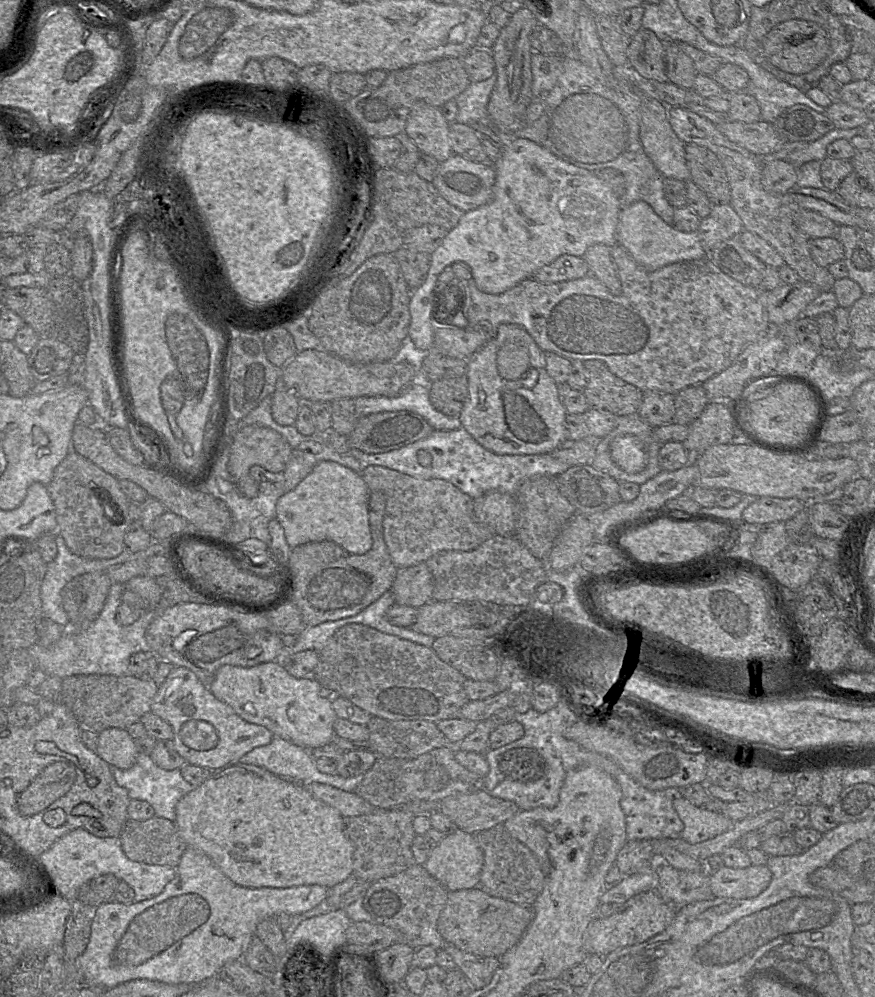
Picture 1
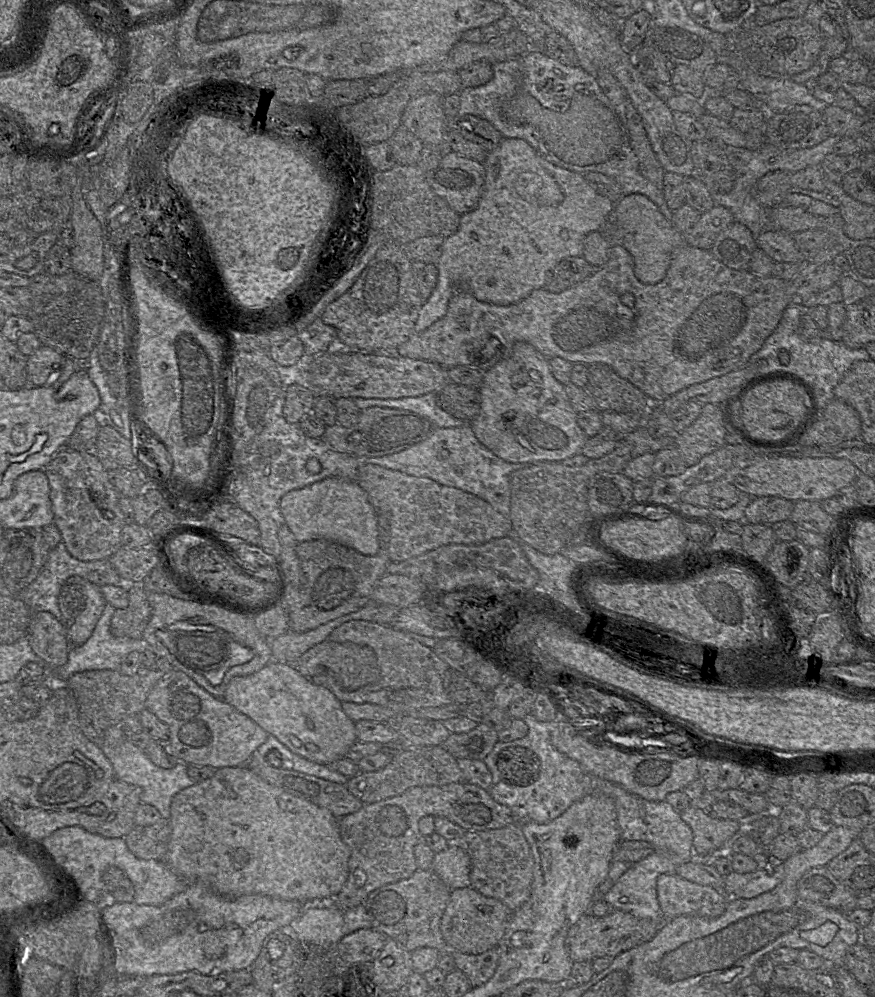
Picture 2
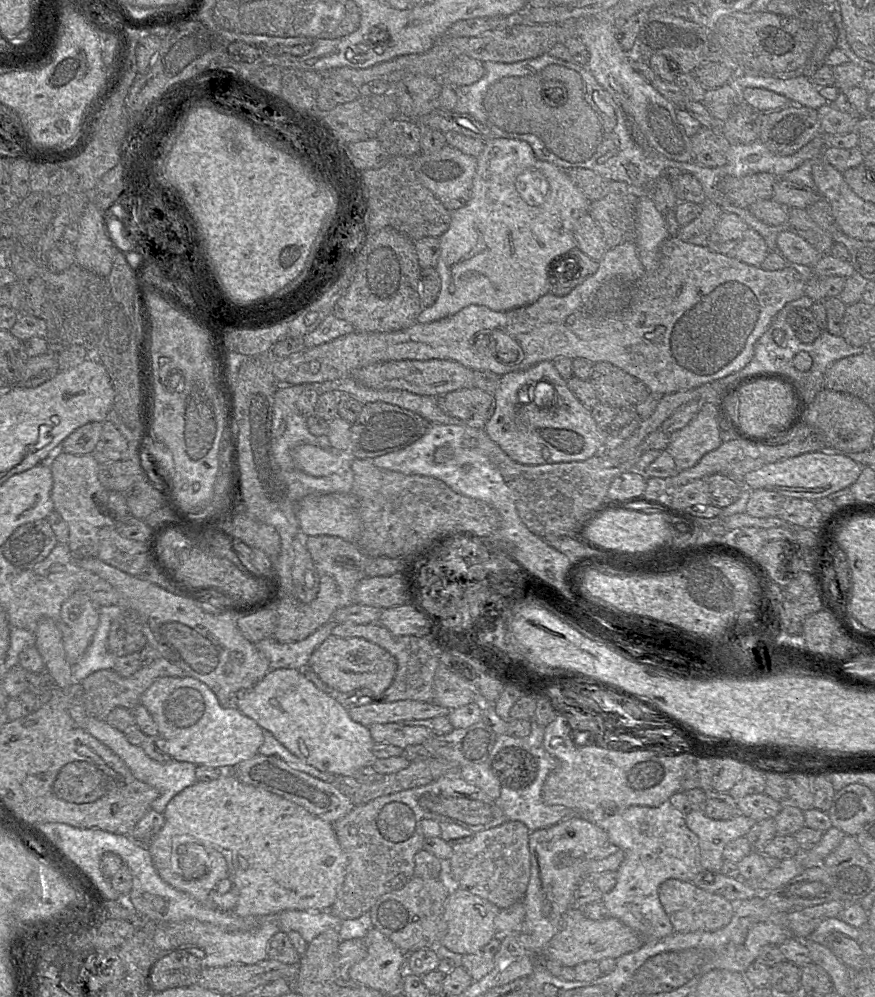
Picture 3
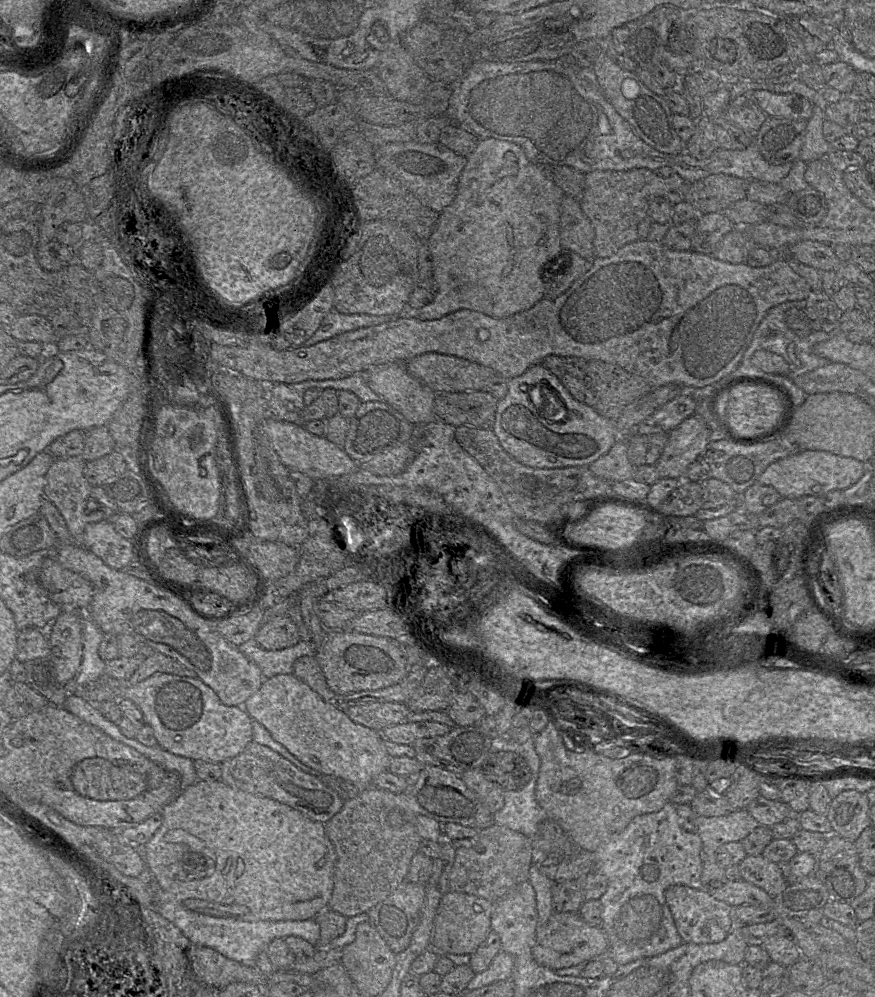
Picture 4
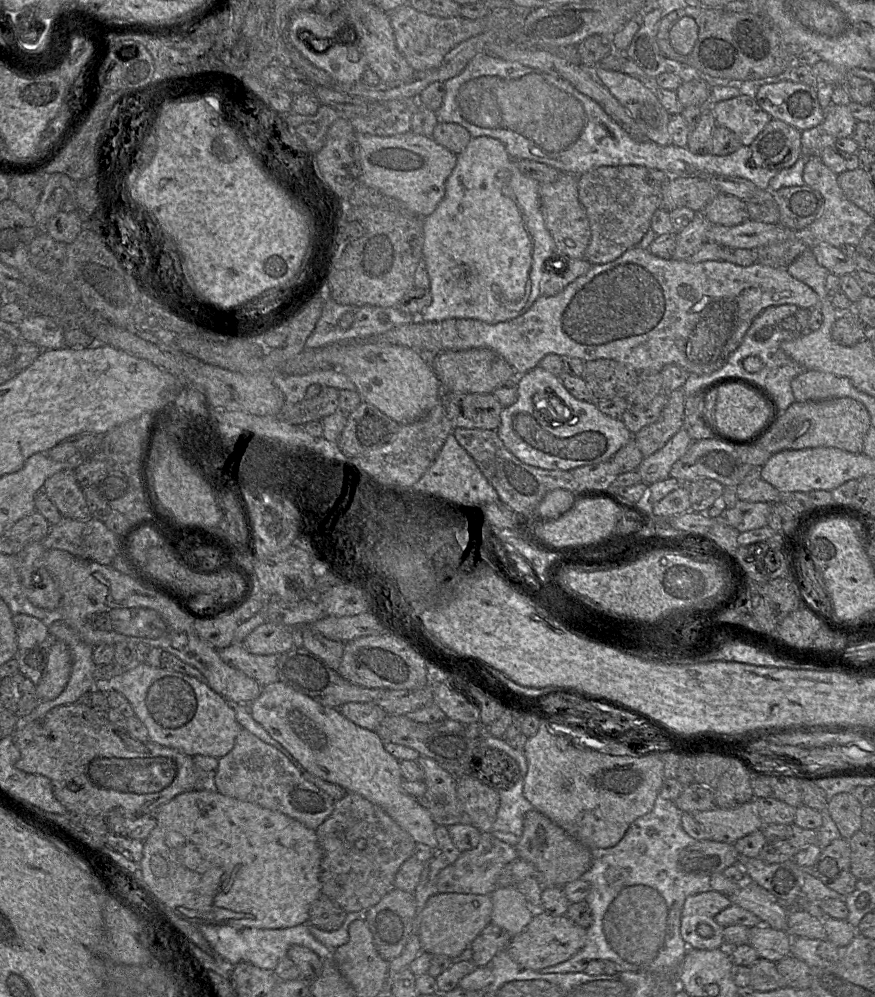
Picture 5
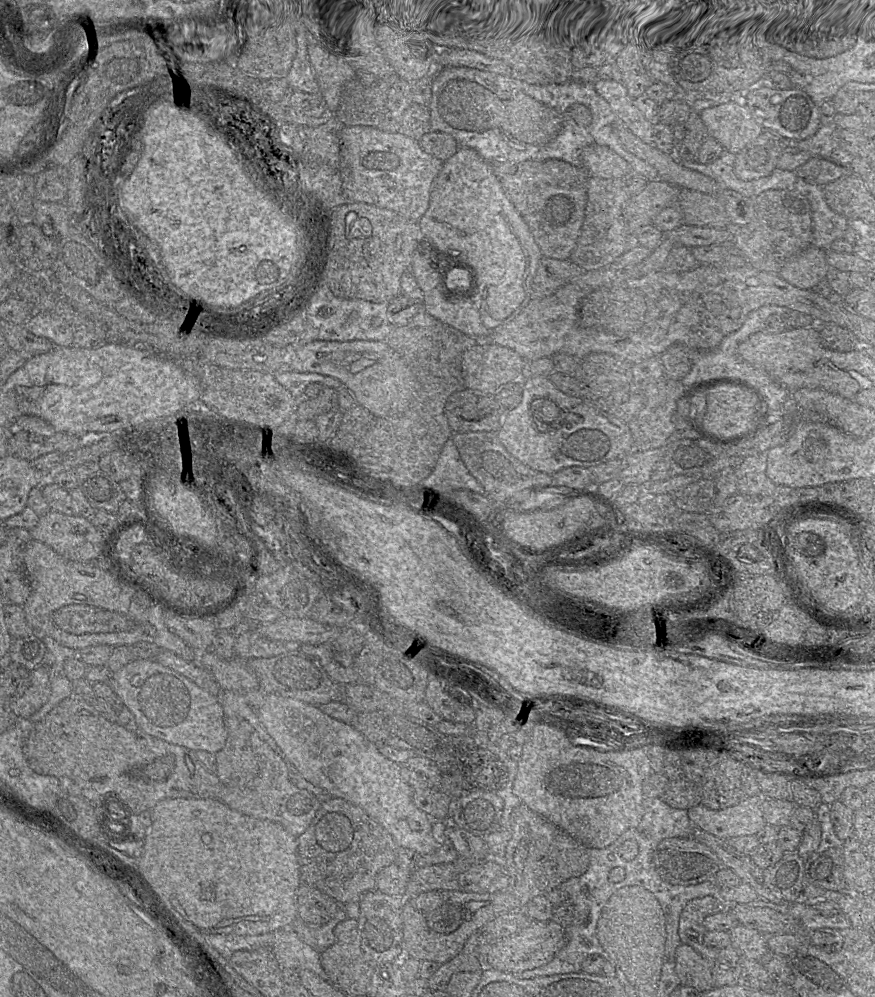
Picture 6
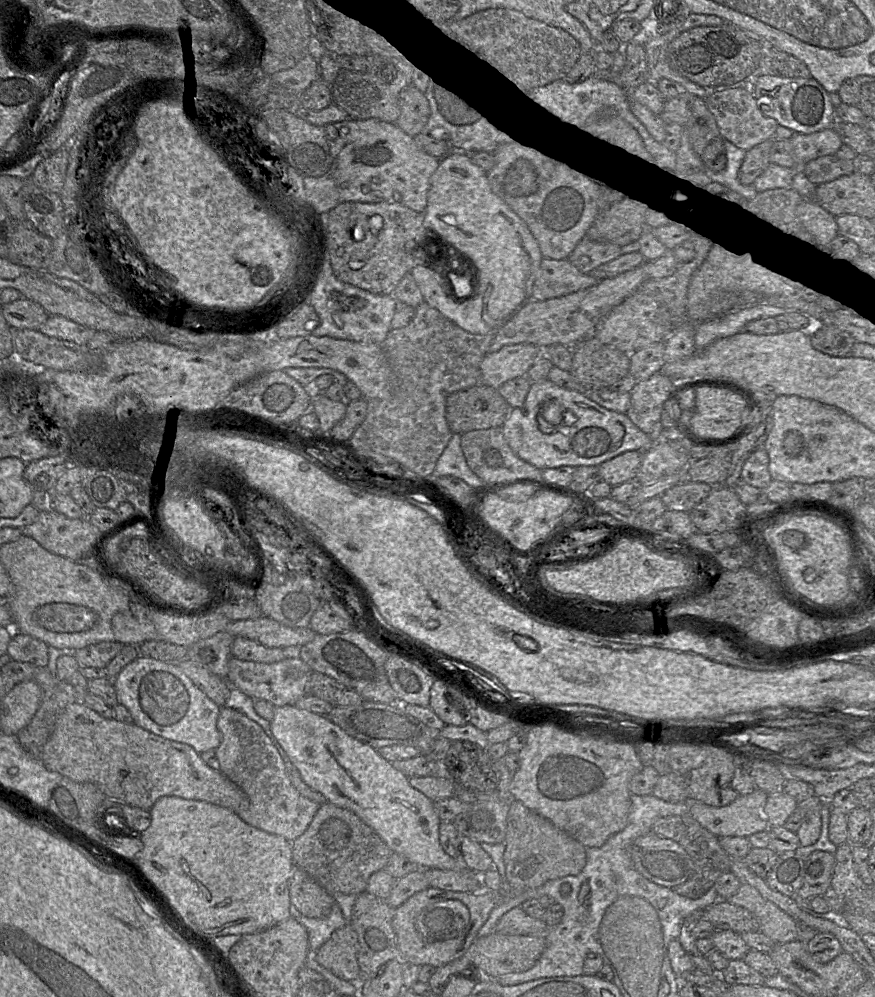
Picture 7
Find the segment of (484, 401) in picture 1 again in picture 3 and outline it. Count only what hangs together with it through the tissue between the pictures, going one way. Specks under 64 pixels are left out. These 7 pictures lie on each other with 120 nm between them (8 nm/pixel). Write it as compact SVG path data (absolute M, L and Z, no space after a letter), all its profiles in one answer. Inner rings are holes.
M541 361L526 370L510 372L500 377L500 383L493 393L495 399L495 410L484 427L489 438L495 442L513 461L523 465L543 465L562 462L584 461L599 454L604 448L605 428L597 425L591 415L591 409L586 408L576 396L568 389L565 381L553 365L553 361Z

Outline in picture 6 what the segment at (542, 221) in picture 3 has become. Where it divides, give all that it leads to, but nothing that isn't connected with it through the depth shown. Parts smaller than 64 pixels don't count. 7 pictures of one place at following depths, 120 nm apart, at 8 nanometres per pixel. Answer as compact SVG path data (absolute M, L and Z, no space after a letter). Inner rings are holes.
M460 147L453 156L444 161L443 166L433 184L433 191L431 193L429 208L419 220L419 225L421 229L421 243L413 254L411 268L414 272L419 287L424 294L423 308L432 317L446 325L459 330L467 336L473 337L475 339L486 339L491 334L512 321L517 315L519 315L528 304L528 302L533 298L532 281L537 272L540 260L543 257L540 248L537 245L528 225L507 196L500 180L493 170L491 163L484 160L475 150L467 147ZM458 257L460 257L468 265L468 270L473 275L474 281L474 289L472 292L466 294L461 293L459 296L455 295L446 286L445 273L443 272L442 268L438 267L440 261L446 261L446 263L449 264L450 261L447 261L446 259L452 258L453 260L456 260Z

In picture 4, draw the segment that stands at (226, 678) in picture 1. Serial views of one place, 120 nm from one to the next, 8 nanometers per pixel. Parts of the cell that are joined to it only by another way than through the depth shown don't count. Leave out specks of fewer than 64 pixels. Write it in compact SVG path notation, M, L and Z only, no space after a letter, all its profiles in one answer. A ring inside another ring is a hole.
M279 674L264 679L259 690L245 701L243 709L299 761L322 774L336 776L367 789L373 786L378 774L388 771L392 757L386 750L381 732L353 722L344 711L324 701L293 674Z

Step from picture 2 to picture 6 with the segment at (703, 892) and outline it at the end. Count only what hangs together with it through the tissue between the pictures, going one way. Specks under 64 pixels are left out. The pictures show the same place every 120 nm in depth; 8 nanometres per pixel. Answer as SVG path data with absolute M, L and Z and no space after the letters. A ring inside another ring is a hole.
M705 896L689 901L679 919L678 935L681 943L692 947L707 960L716 962L720 949L705 945L703 936L707 931L703 921L709 915L725 911L727 906L728 903L720 901L715 896Z

